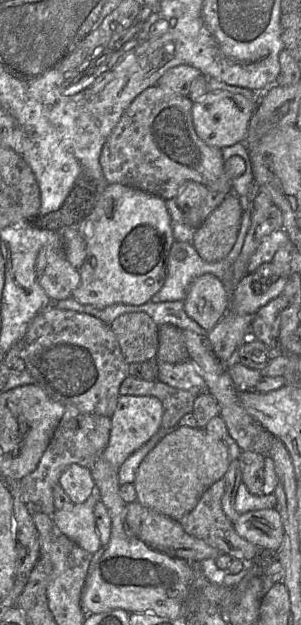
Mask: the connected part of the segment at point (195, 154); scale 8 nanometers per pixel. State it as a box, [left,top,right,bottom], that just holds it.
[100,84,224,200]

